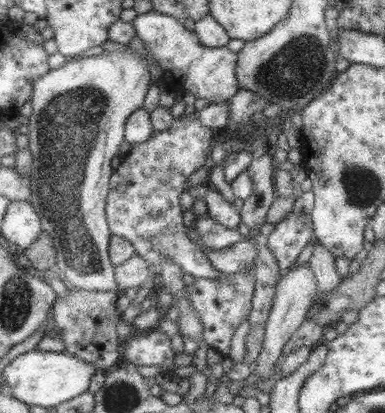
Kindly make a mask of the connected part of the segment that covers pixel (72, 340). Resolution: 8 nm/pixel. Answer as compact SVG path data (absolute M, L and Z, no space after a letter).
M69 291L66 298L57 297L53 304L50 332L58 331L67 354L85 360L98 370L110 370L120 365L121 341L115 335L114 325L128 308L128 299L123 292Z

